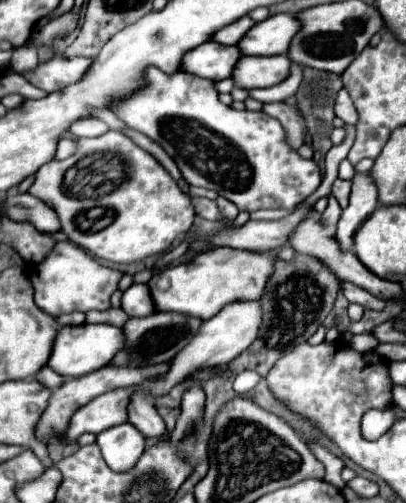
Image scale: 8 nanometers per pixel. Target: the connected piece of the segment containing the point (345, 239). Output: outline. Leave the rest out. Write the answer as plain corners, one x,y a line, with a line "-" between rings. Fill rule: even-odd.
356,174
352,180
350,206
342,212
336,228
336,240
342,252
352,250
352,242
358,228
364,224
366,218
370,218
376,206
378,206
378,192
374,190
374,182
370,182
366,174

